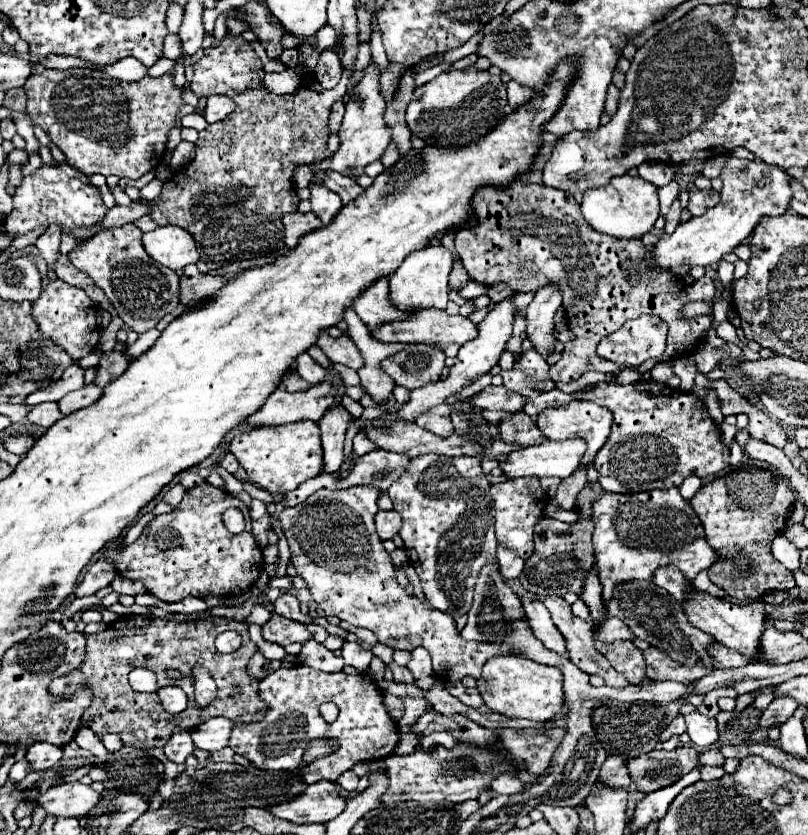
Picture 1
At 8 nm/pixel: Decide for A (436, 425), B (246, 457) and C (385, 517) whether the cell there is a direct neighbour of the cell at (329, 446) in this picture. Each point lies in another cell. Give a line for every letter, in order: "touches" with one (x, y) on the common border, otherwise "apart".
A: apart
B: touches (320, 445)
C: apart

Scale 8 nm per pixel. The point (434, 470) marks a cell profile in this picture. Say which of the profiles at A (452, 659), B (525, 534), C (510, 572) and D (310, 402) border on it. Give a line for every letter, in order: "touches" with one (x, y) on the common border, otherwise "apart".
A: touches (442, 611)
B: touches (495, 514)
C: touches (496, 553)
D: apart

